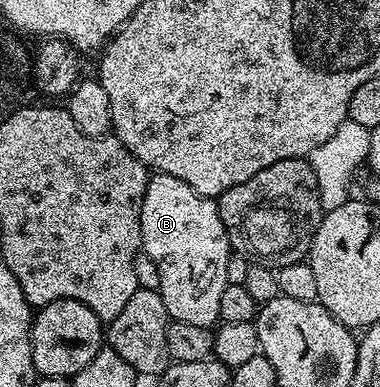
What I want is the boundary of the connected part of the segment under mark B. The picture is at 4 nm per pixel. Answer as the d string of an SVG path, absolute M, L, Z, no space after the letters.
M154 172L145 183L145 198L143 199L143 207L141 208L141 248L144 256L149 256L150 263L157 268L157 282L155 282L155 285L163 299L163 307L167 307L170 318L174 322L191 323L192 326L203 328L216 326L219 321L219 298L223 296L225 288L230 285L227 279L227 263L231 256L229 232L225 229L223 219L219 219L216 200L212 197L205 197L199 191L195 191L187 183L183 183L183 179L175 179L175 175Z

